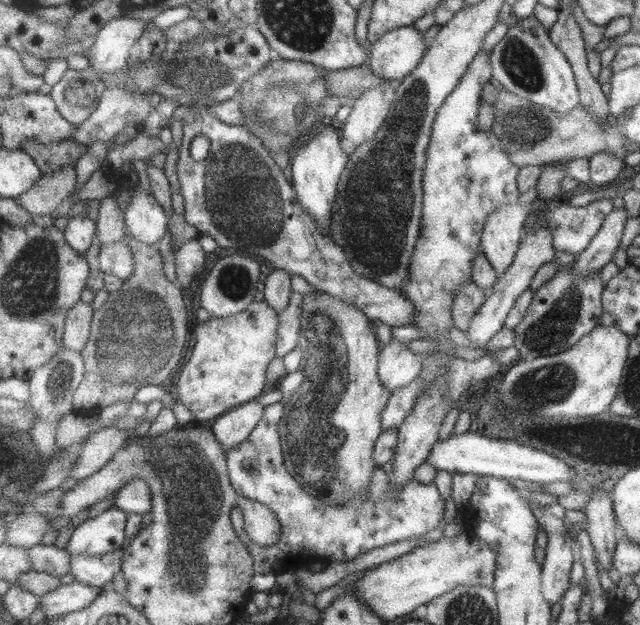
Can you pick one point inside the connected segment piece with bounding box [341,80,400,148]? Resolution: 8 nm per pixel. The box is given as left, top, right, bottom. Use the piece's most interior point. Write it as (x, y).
(370, 112)

